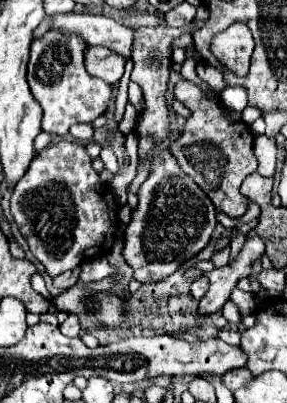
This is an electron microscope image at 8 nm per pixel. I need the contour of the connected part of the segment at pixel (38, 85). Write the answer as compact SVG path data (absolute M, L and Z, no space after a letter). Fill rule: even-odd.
M47 31L43 37L33 39L31 57L27 69L27 81L33 97L43 107L43 131L55 135L67 135L73 123L91 123L103 115L109 107L111 85L91 77L83 65L85 43L81 37L73 37L61 31Z

